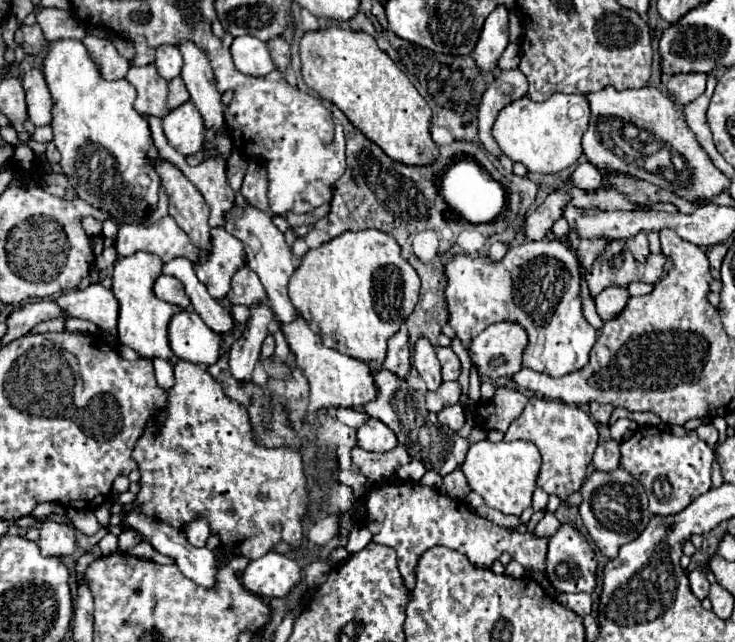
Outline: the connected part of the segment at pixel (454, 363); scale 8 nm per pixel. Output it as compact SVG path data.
M436 348L436 356L442 366L442 378L444 380L458 380L460 376L460 360L454 354L452 348Z

